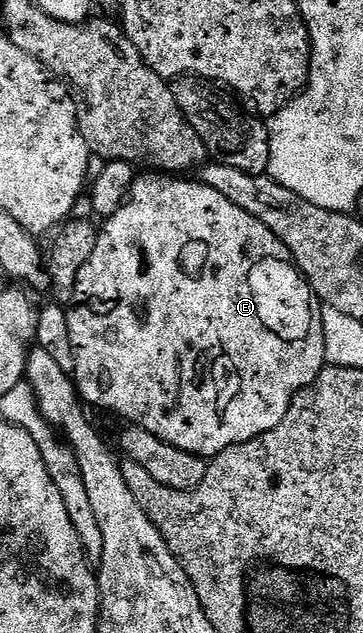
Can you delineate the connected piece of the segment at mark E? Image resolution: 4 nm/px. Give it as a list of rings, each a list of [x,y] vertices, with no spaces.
[[[147,171],[136,176],[126,201],[112,217],[102,222],[97,247],[93,247],[89,263],[81,267],[70,306],[72,309],[67,313],[67,337],[75,348],[75,387],[88,406],[108,409],[124,417],[124,422],[140,425],[145,431],[157,435],[157,439],[173,447],[181,447],[181,451],[210,459],[229,447],[257,439],[265,435],[265,431],[273,431],[273,427],[283,422],[293,398],[313,384],[319,372],[325,368],[325,331],[323,311],[311,284],[299,272],[294,261],[277,257],[277,253],[287,250],[281,239],[277,239],[277,235],[269,235],[269,227],[261,227],[261,219],[225,199],[221,191],[215,191],[198,179],[187,180],[191,179],[162,171]]]

